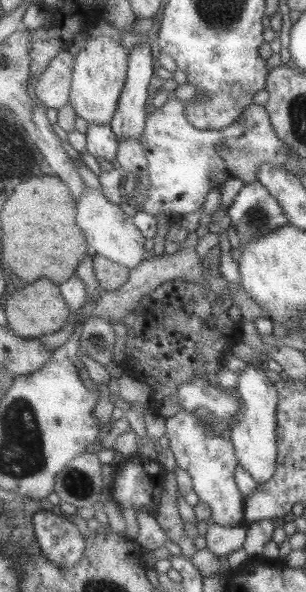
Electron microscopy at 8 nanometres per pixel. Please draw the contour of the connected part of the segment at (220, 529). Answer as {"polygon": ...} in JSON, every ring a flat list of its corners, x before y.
{"polygon":[[212,521,207,523,207,530,203,537,206,549,219,558,226,557,234,550,243,547,246,525,223,526]]}

